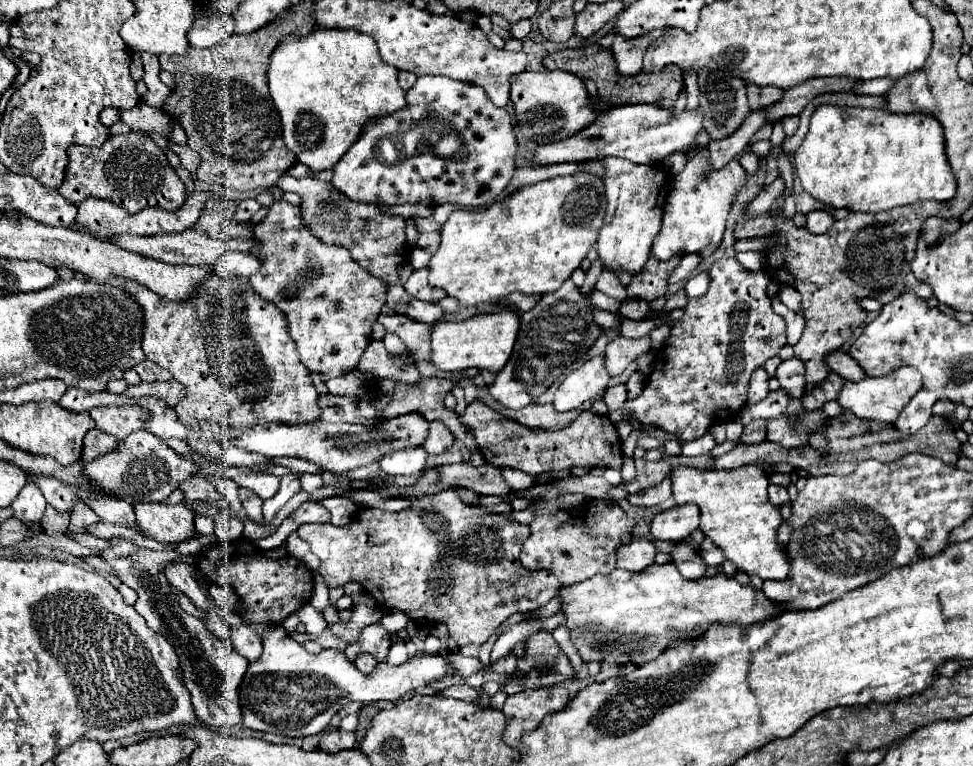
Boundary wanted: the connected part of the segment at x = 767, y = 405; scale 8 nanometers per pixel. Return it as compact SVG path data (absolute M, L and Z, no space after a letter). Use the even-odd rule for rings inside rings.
M776 391L776 393L768 393L768 397L760 403L754 403L754 405L746 405L738 419L742 425L748 425L750 421L754 419L770 419L774 415L782 415L786 413L786 403L788 403L788 395L782 393L782 391Z

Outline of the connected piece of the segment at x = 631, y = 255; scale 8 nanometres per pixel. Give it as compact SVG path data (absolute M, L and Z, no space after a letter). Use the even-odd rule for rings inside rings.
M606 157L602 159L602 163L606 167L604 183L606 183L608 207L606 207L604 225L596 241L598 259L606 271L612 271L612 273L626 271L634 275L642 271L642 267L650 259L652 241L660 233L662 207L664 207L668 189L672 185L672 179L668 173L664 173L658 167L638 165L618 157Z

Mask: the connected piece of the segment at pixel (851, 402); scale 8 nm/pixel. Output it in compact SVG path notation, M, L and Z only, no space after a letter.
M900 367L900 369L896 369L896 371L892 371L890 375L884 375L884 377L864 377L858 383L846 381L842 391L840 391L840 395L838 395L838 403L844 409L852 411L860 419L894 423L898 413L902 411L902 407L920 389L922 389L922 375L916 369L912 369L912 367Z

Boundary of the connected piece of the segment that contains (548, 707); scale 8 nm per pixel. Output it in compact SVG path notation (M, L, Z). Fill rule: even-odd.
M554 685L548 689L530 689L516 695L508 695L504 703L504 715L506 715L506 729L504 729L504 741L506 745L520 749L520 735L524 731L532 731L542 723L542 719L556 709L562 709L568 705L570 695L564 687Z

